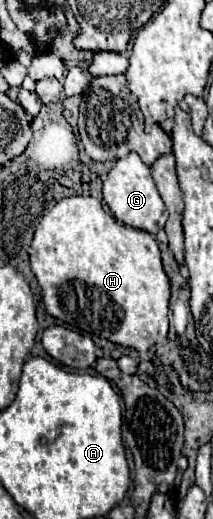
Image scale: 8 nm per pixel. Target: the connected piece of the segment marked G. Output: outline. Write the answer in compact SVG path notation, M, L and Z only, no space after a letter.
M129 153L127 157L115 161L113 169L109 171L107 179L103 181L103 199L109 205L113 217L129 227L155 235L159 229L163 229L163 225L167 221L167 209L155 187L153 177L151 177L151 169L135 153Z

